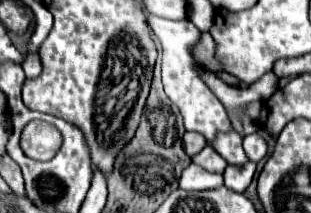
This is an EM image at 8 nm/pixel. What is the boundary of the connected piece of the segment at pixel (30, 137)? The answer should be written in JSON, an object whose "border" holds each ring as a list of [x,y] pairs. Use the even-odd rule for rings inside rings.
{"border":[[[30,121],[22,135],[26,135],[28,151],[40,151],[40,159],[52,159],[62,145],[60,131],[46,121]]]}

